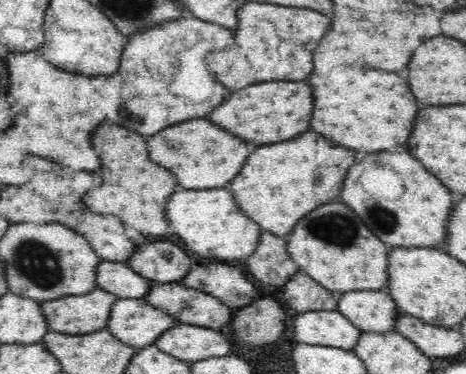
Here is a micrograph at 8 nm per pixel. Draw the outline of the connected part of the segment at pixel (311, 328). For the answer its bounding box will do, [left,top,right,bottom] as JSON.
[293,309,361,350]

